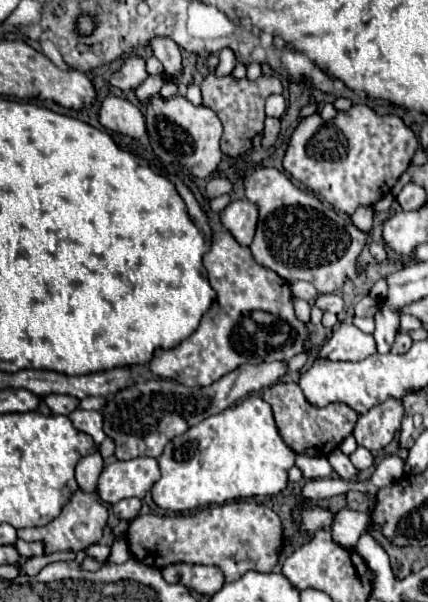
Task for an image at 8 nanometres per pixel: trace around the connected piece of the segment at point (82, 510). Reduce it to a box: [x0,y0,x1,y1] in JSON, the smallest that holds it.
[18,489,108,553]

